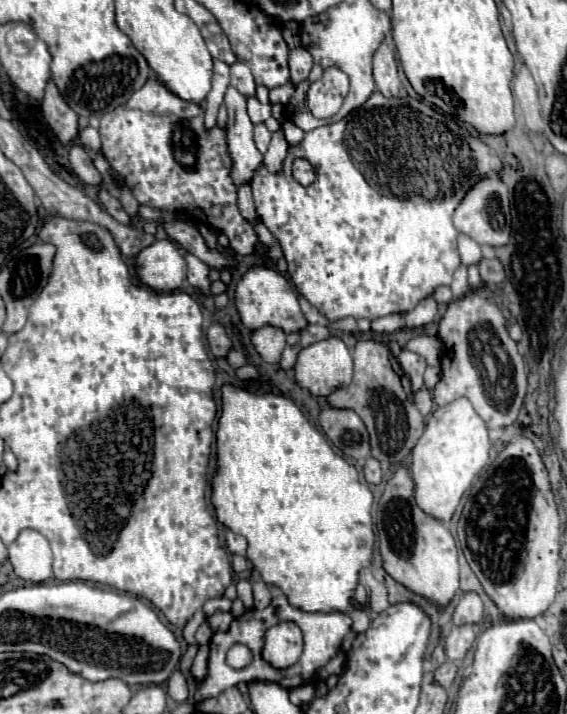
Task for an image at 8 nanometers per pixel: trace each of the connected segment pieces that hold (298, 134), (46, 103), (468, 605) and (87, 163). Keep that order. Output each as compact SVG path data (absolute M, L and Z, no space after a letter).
M285 121L283 123L283 133L285 133L285 139L287 143L293 147L293 145L299 145L303 141L303 131L293 123L293 121Z
M49 79L45 87L45 97L41 101L41 111L43 117L47 119L49 127L57 135L57 139L63 145L69 145L77 137L77 113L71 111L71 107L65 103L61 93L57 91L55 83Z
M473 591L465 593L455 607L453 613L453 623L455 625L465 625L465 623L481 623L483 621L483 603L481 597Z
M73 145L73 147L69 149L69 163L71 163L75 175L77 175L83 183L87 183L87 185L101 185L101 175L99 175L99 171L95 169L93 159L91 159L91 153L89 153L85 147Z

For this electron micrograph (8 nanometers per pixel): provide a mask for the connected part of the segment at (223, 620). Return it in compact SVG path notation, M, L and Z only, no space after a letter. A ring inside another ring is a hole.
M219 611L219 613L211 615L211 617L207 617L207 621L209 621L209 625L211 625L213 631L227 631L227 627L229 627L231 621L233 621L233 615Z

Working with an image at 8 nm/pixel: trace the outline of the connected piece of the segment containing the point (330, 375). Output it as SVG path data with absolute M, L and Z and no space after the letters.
M335 335L323 339L323 341L317 341L309 347L305 347L299 357L297 357L297 363L293 367L295 371L295 381L309 389L313 395L323 395L327 397L333 389L337 387L345 387L351 383L351 377L353 377L353 357L351 357L351 351L349 347Z

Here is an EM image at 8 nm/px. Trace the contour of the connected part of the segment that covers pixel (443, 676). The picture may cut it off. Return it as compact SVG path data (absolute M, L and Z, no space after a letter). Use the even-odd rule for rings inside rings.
M445 661L445 663L435 671L435 681L437 681L439 685L443 685L445 689L449 689L451 683L453 683L453 679L455 679L455 675L457 675L457 667L455 667L455 663Z

